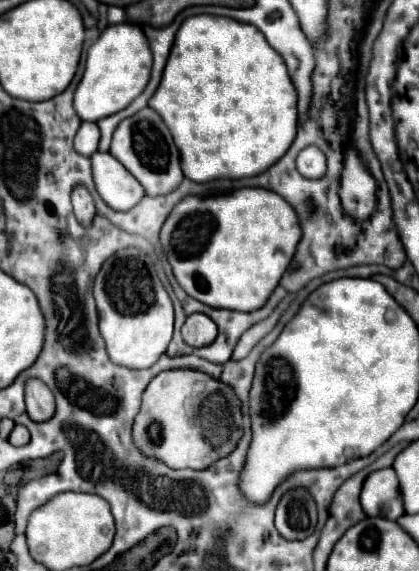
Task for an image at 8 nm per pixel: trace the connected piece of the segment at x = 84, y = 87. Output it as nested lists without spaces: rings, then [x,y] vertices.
[[[115,24],[107,26],[101,36],[91,44],[87,50],[87,62],[81,82],[77,84],[73,108],[81,120],[99,120],[105,116],[111,116],[125,108],[133,98],[141,94],[141,88],[149,82],[151,72],[151,52],[149,44],[145,40],[145,34],[141,26],[137,24]]]

